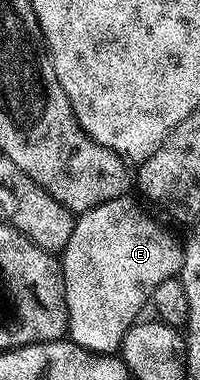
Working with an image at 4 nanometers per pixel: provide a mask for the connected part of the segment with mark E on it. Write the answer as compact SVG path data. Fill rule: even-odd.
M130 197L111 199L80 214L59 261L66 291L68 338L93 353L111 355L122 348L124 336L140 318L139 313L150 304L153 291L165 279L180 274L184 259L180 238L177 239Z

